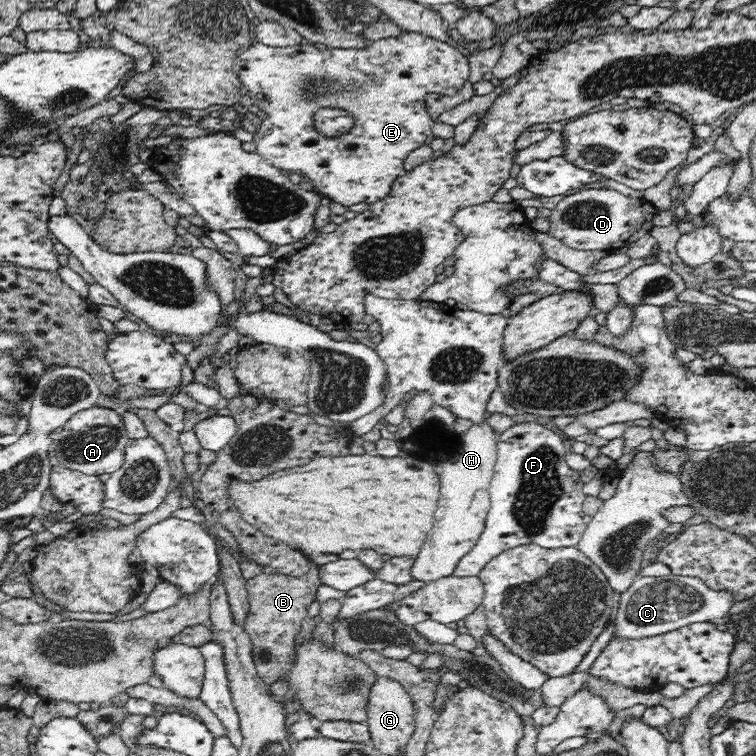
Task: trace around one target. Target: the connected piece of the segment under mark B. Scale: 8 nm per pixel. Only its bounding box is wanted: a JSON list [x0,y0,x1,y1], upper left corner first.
[243,560,377,722]

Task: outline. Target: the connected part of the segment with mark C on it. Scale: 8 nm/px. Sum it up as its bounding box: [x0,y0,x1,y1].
[613,574,735,639]

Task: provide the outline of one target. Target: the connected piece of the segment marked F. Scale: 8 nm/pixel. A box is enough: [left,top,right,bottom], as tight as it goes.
[452,424,588,577]

